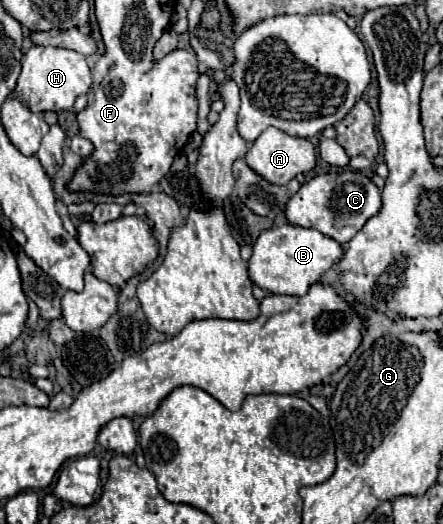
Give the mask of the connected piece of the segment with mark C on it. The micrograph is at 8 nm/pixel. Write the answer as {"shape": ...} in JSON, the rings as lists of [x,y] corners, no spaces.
{"shape":[[[346,169],[338,173],[318,175],[312,177],[308,183],[304,183],[300,191],[292,197],[292,201],[288,201],[286,217],[294,225],[318,229],[326,237],[332,237],[338,243],[346,243],[362,229],[362,225],[370,217],[378,215],[380,209],[382,209],[380,189],[366,175]]]}

